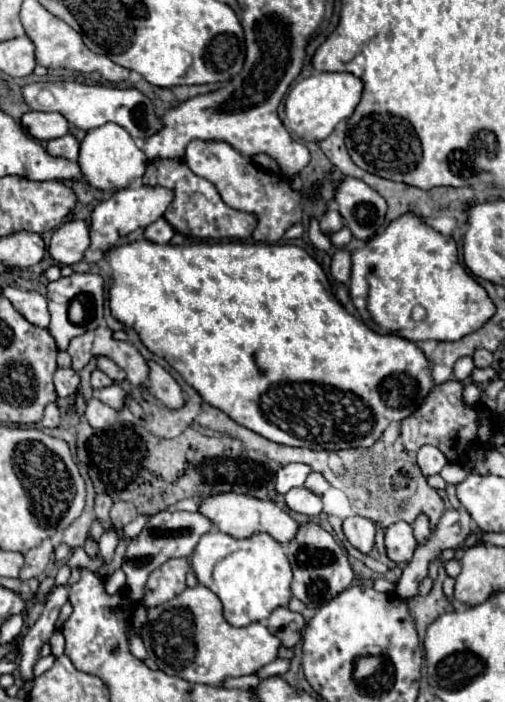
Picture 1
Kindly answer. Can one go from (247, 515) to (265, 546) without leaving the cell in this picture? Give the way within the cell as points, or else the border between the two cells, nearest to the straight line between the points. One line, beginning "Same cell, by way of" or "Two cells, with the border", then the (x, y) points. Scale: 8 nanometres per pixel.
Two cells, with the border (212, 527), (238, 539), (248, 538), (255, 532), (266, 532), (275, 538), (277, 542), (284, 545)

